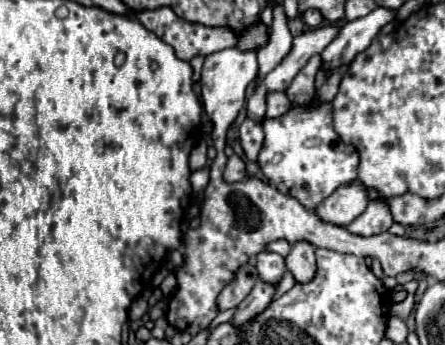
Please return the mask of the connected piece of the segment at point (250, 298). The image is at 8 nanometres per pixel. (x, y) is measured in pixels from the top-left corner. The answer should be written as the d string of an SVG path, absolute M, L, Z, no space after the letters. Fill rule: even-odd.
M257 281L255 287L251 289L251 293L239 303L237 307L237 313L233 317L233 325L243 325L245 321L253 319L257 313L261 313L275 297L275 291L277 287L271 285L271 283L265 283L265 281Z

